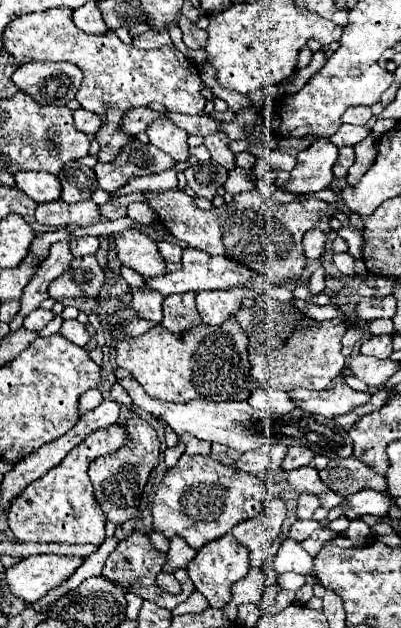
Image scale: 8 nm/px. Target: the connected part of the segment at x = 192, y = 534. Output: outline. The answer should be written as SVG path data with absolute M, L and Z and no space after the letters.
M182 454L174 468L162 478L154 504L152 504L152 528L164 534L168 540L180 536L194 550L228 534L236 524L260 514L266 498L264 484L248 474L232 470L208 456Z

